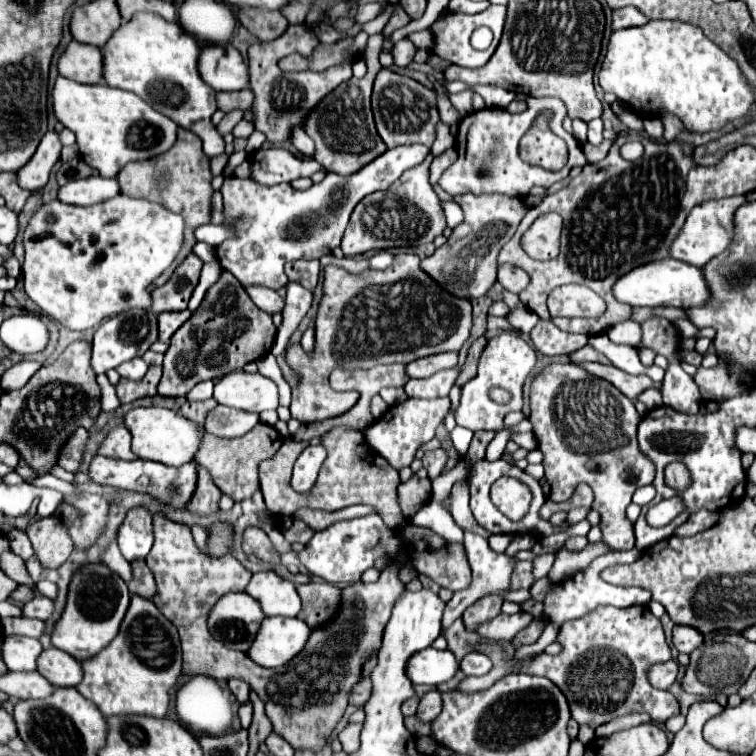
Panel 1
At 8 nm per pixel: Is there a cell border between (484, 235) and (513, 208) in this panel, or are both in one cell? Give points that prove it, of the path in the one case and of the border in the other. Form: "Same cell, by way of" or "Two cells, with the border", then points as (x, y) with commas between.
Same cell, by way of (497, 215)

